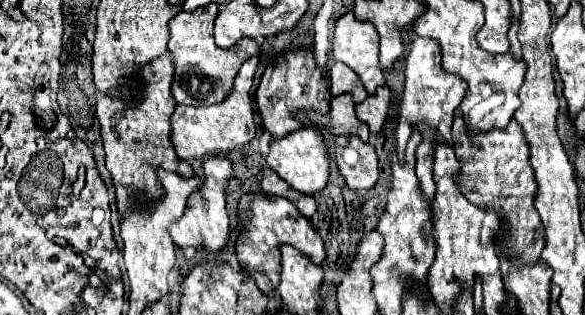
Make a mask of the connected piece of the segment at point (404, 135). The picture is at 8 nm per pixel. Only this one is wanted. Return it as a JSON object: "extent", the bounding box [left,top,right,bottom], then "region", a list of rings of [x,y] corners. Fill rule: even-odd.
{"extent":[397,26,467,200],"region":[[[413,26],[407,28],[409,46],[405,56],[405,82],[403,82],[403,98],[401,98],[401,110],[397,120],[397,144],[407,144],[411,138],[411,126],[417,126],[417,130],[423,136],[421,146],[417,148],[417,176],[421,182],[421,190],[427,200],[435,194],[435,182],[433,182],[433,138],[439,132],[447,142],[451,142],[451,124],[453,124],[453,112],[461,104],[463,94],[467,90],[467,82],[455,74],[447,74],[441,66],[441,48],[439,42],[433,38],[421,38],[413,32]]]}

